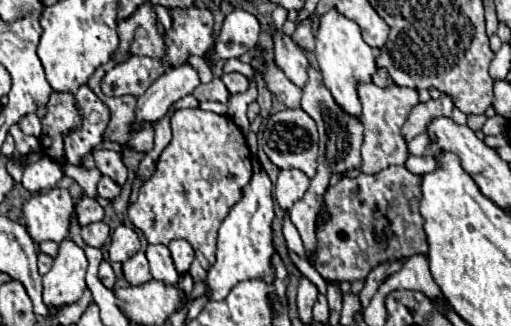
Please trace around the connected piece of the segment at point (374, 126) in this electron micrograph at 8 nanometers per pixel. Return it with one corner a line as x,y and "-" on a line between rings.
365,83
359,85
359,99
363,103
361,123
365,129
359,171
367,175
377,175
379,171
391,165
405,165
409,149
407,141
401,137
401,125
407,121
411,109
419,103
419,91
413,91
411,87
397,87
395,83
391,83
385,89
375,87
373,83

